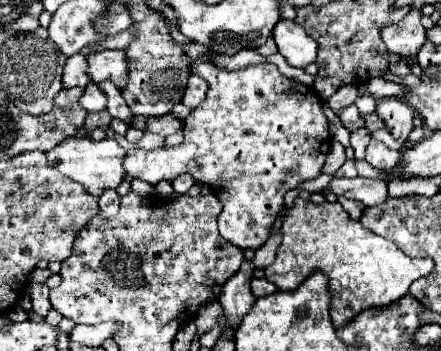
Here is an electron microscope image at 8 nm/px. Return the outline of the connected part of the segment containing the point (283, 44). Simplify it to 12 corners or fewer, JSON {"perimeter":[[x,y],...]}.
{"perimeter":[[279,20],[273,40],[285,60],[305,68],[315,40],[293,20]]}

